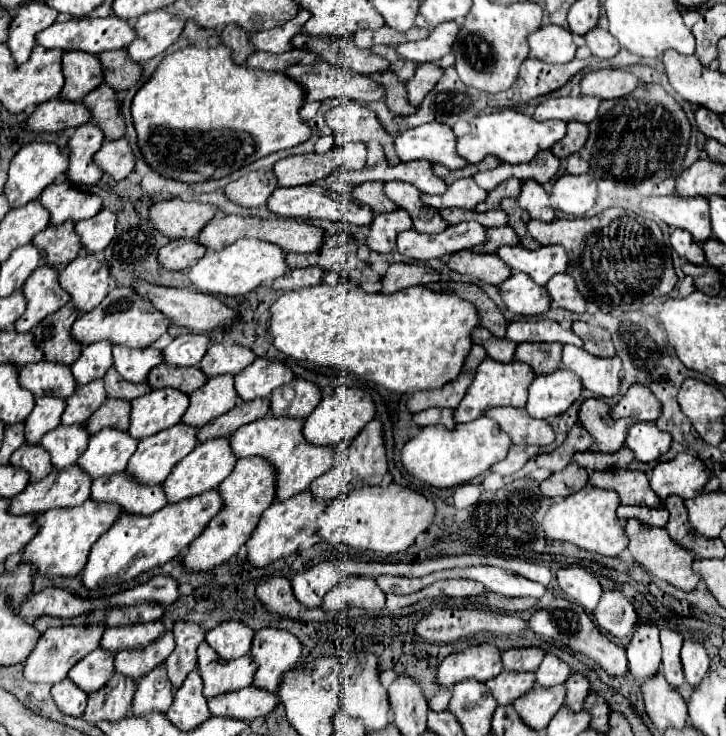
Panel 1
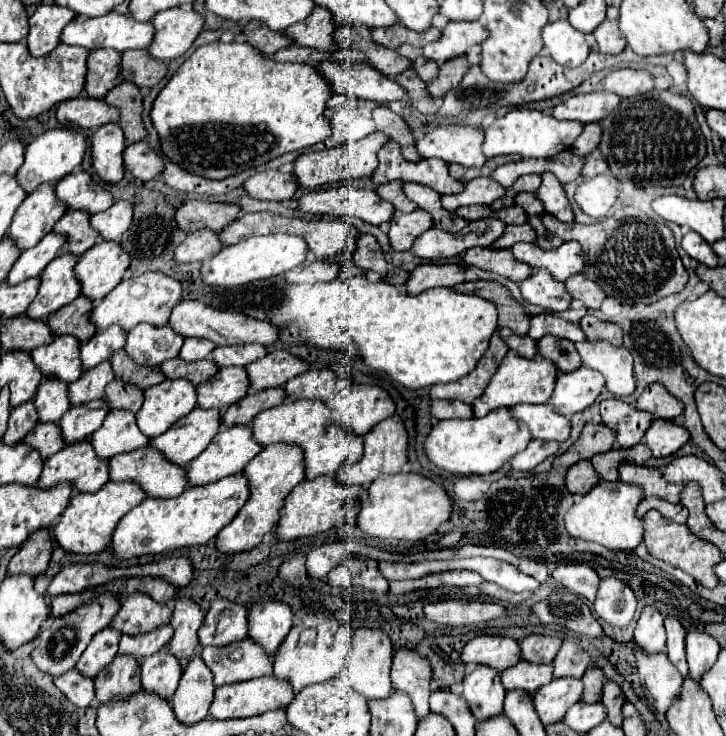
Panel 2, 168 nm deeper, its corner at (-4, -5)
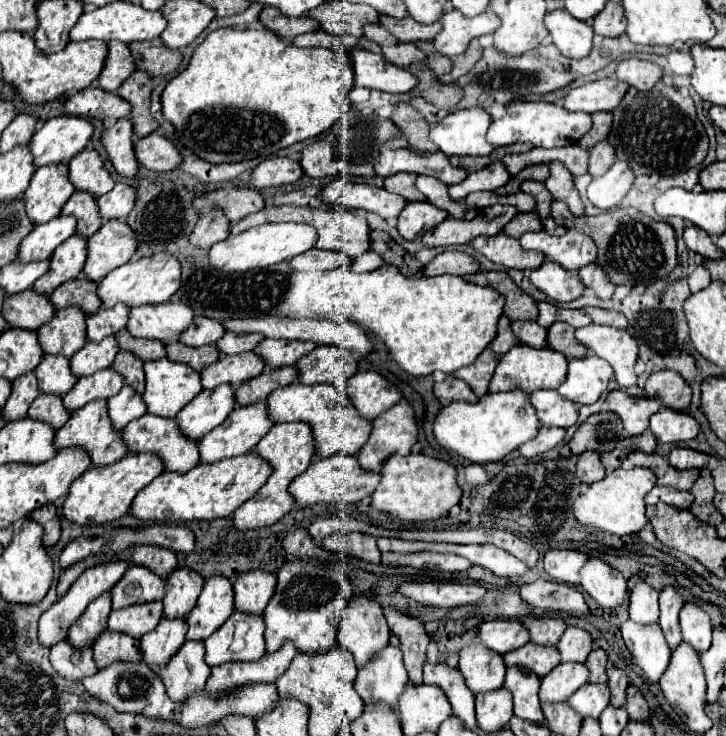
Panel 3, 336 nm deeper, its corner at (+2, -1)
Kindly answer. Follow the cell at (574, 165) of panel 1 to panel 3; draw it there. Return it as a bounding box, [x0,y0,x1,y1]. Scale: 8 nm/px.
[589,143,615,177]

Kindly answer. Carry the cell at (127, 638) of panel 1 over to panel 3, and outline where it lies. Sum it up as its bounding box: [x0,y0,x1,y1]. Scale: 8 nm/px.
[111,565,165,609]

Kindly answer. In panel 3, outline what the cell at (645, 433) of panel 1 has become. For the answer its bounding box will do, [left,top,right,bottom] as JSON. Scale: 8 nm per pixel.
[649,407,699,443]

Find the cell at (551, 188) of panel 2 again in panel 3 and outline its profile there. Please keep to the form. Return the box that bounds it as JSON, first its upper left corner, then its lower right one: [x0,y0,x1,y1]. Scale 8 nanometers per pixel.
[545,161,583,217]

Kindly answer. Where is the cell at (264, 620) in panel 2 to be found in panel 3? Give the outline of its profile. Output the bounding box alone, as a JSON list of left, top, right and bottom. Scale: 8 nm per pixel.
[235,571,277,615]

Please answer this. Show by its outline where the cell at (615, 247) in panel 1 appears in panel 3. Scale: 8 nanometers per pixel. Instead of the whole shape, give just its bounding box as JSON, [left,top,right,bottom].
[551,201,677,285]

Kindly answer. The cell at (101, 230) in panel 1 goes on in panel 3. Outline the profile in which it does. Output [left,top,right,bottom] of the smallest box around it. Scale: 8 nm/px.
[97,183,135,221]

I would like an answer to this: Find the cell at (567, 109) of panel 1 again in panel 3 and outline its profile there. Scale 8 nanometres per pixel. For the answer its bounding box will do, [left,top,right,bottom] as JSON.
[563,79,629,111]

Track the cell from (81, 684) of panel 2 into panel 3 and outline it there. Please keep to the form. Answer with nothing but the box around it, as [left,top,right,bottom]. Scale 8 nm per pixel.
[51,641,97,681]

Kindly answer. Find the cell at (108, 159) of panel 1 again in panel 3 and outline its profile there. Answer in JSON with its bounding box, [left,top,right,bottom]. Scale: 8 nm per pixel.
[135,133,181,171]

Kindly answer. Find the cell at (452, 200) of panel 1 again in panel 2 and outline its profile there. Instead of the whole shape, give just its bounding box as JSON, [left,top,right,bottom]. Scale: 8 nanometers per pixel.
[443,177,505,211]

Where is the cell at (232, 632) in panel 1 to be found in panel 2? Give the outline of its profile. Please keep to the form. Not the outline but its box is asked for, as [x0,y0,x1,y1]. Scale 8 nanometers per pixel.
[197,599,247,645]

